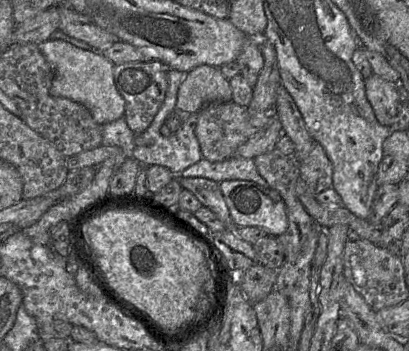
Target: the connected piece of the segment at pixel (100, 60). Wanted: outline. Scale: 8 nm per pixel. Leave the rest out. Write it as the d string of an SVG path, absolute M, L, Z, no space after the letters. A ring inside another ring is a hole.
M47 39L38 48L50 64L54 77L50 94L64 97L85 106L101 126L124 116L125 101L114 81L114 64L101 52L81 49L60 39Z

